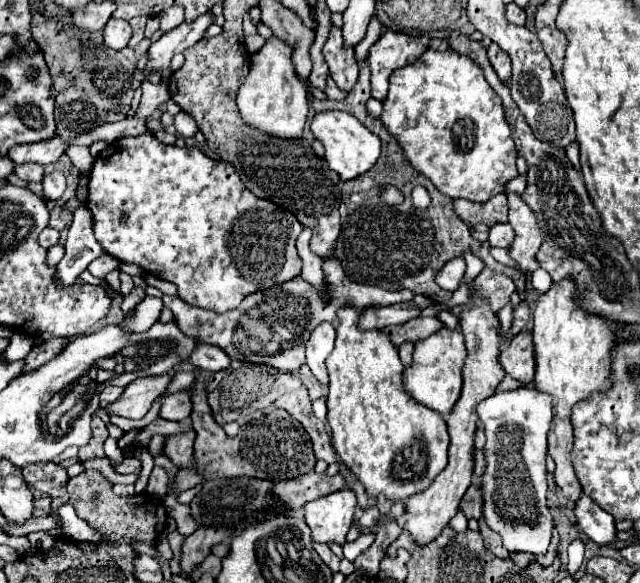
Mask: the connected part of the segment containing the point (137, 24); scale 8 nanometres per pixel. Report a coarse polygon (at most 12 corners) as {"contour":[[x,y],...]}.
{"contour":[[145,16],[129,20],[133,36],[129,40],[129,48],[143,40]]}

